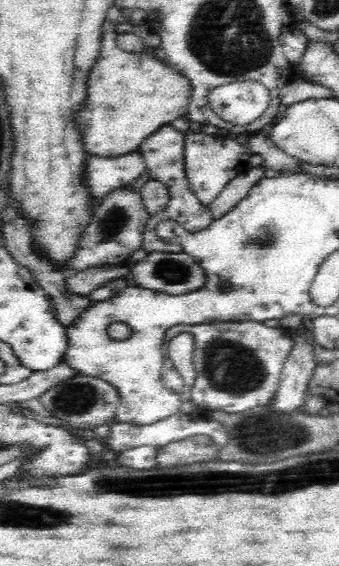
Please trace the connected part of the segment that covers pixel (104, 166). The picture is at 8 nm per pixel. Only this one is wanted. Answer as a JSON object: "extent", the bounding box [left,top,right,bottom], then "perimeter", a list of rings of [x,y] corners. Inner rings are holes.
{"extent":[87,150,147,201],"perimeter":[[[140,150],[116,157],[89,156],[87,166],[87,180],[96,201],[119,188],[129,187],[147,167]]]}

